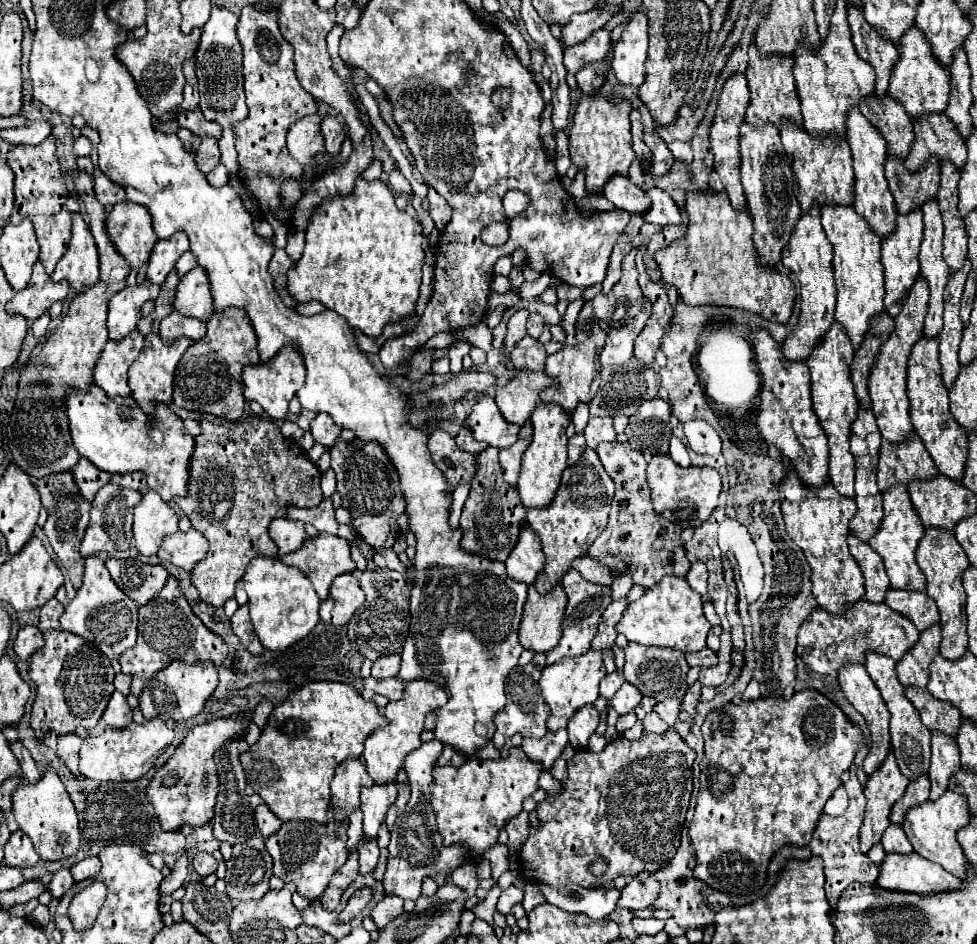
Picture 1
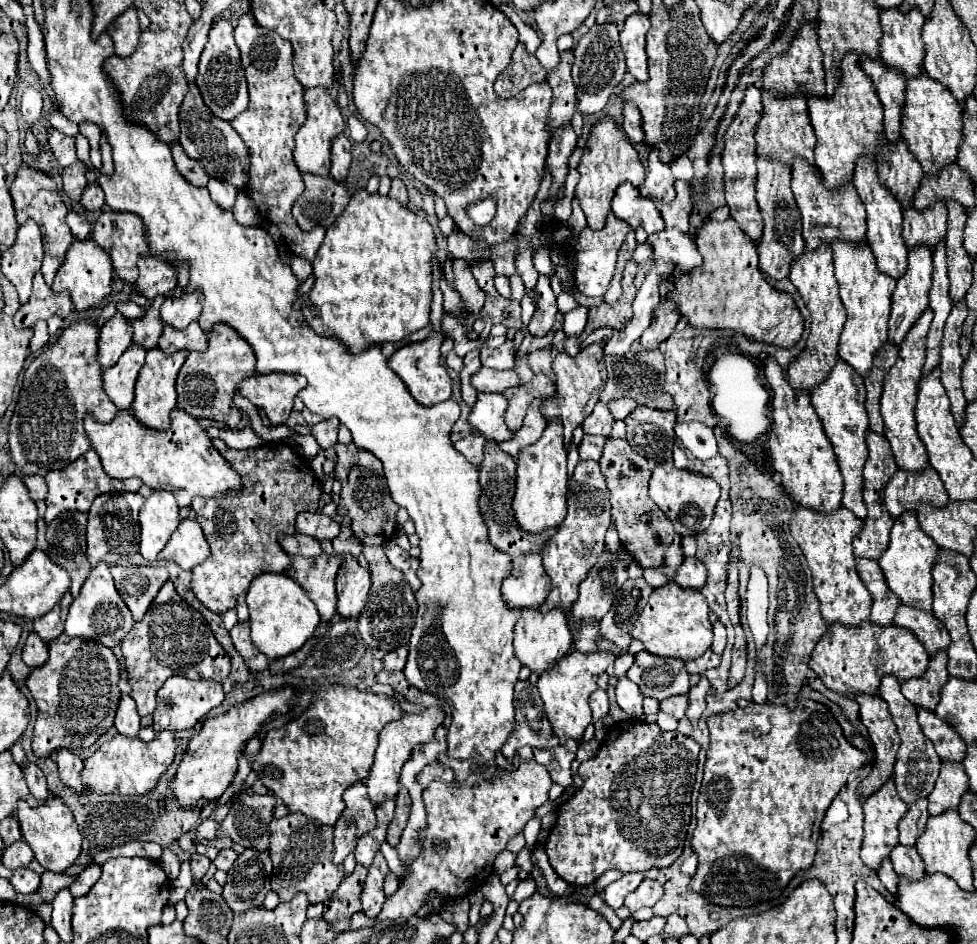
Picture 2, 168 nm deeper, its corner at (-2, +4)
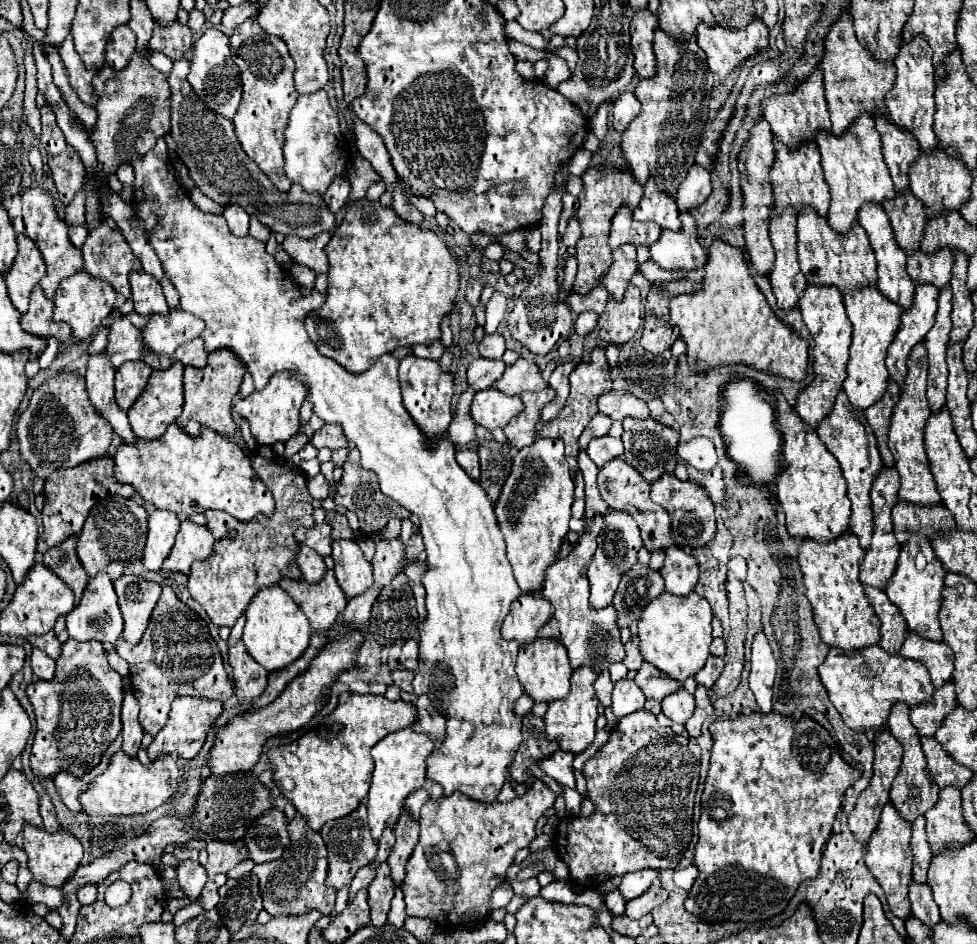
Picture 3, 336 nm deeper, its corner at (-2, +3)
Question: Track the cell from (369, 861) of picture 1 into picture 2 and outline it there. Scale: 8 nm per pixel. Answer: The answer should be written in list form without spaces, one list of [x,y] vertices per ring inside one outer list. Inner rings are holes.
[[[376,853],[372,865],[368,867],[368,877],[366,877],[364,889],[362,889],[362,911],[368,917],[376,917],[382,909],[382,903],[386,901],[384,889],[382,889],[386,871],[388,871],[388,865],[386,865],[384,855]]]

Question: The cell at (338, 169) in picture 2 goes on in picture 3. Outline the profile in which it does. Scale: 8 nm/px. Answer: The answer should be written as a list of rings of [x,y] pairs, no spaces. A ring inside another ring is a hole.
[[[336,178],[322,198],[324,198],[326,206],[336,214],[348,200],[348,194],[350,194],[350,182],[346,178]]]

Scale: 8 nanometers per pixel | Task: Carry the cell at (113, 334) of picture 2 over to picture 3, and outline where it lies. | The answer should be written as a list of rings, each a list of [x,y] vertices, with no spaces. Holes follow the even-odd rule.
[[[102,354],[90,356],[86,372],[86,390],[92,406],[100,416],[112,426],[112,430],[122,438],[124,444],[134,444],[136,436],[128,424],[126,412],[114,400],[114,368],[108,358]]]

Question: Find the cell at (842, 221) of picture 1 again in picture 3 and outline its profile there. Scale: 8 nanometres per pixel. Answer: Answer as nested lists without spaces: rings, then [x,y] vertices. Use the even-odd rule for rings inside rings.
[[[860,288],[856,292],[844,294],[844,306],[846,314],[852,322],[852,346],[850,346],[850,362],[848,362],[848,378],[844,382],[844,392],[848,394],[848,400],[856,410],[866,410],[874,402],[878,402],[888,386],[888,370],[884,364],[888,346],[892,344],[892,338],[896,336],[896,330],[900,328],[900,306],[888,302],[878,288]]]

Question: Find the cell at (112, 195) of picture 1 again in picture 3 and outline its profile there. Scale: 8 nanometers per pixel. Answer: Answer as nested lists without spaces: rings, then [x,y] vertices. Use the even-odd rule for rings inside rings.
[[[80,192],[80,194],[76,194],[76,198],[72,198],[72,202],[68,202],[66,216],[64,216],[66,226],[82,226],[84,224],[84,214],[86,214],[84,200],[86,200],[86,194]]]

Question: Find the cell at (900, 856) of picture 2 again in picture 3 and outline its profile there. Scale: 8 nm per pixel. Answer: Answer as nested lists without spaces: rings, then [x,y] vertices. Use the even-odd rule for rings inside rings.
[[[910,884],[910,902],[912,902],[912,916],[918,918],[920,922],[924,922],[926,926],[936,926],[936,922],[940,922],[940,914],[936,908],[936,902],[932,900],[932,892],[930,886],[924,884]]]

